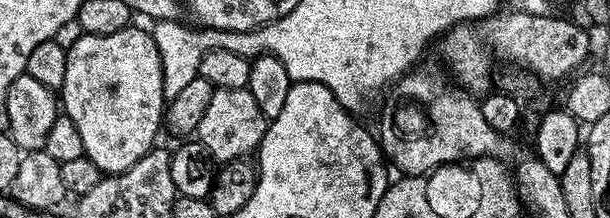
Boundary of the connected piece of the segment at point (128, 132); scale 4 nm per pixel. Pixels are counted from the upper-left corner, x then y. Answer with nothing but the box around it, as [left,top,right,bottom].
[59,26,167,174]

